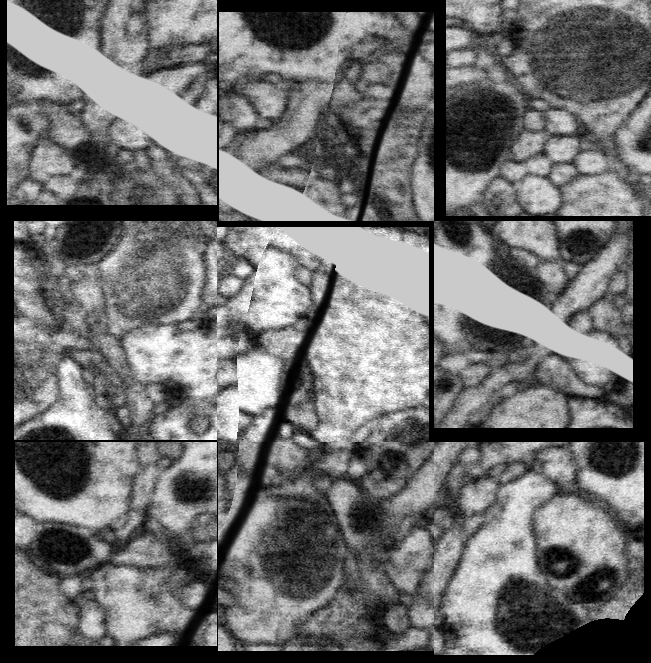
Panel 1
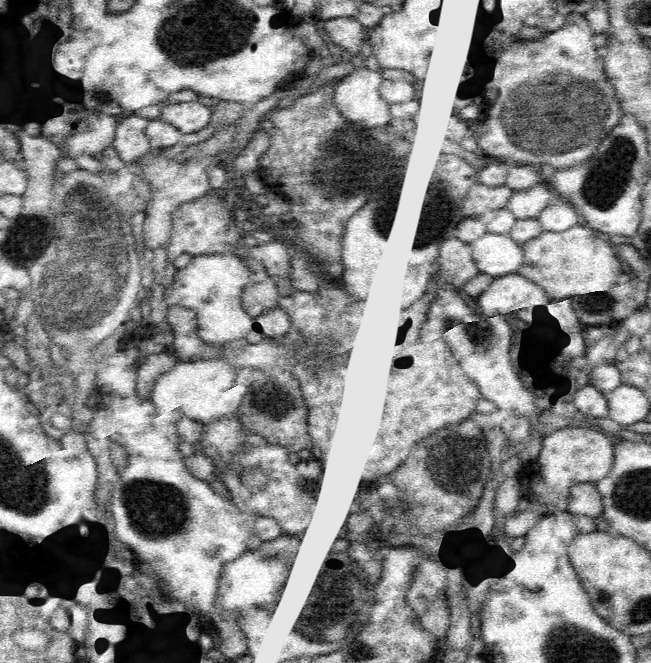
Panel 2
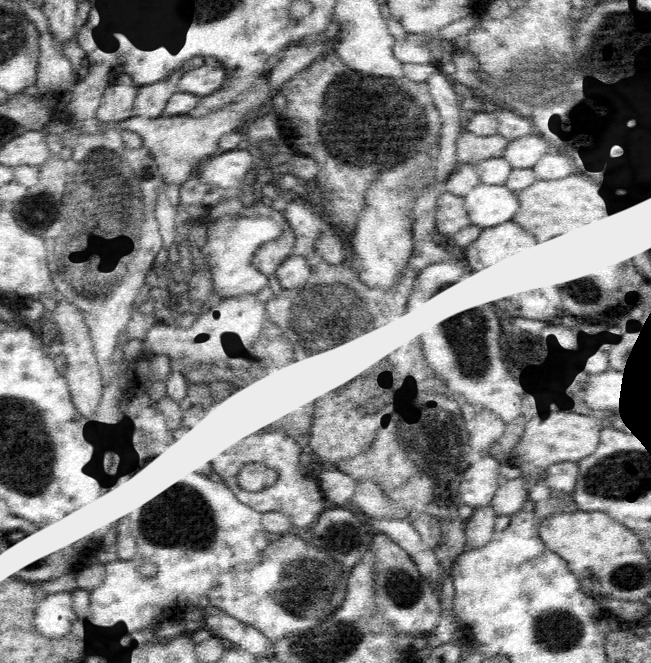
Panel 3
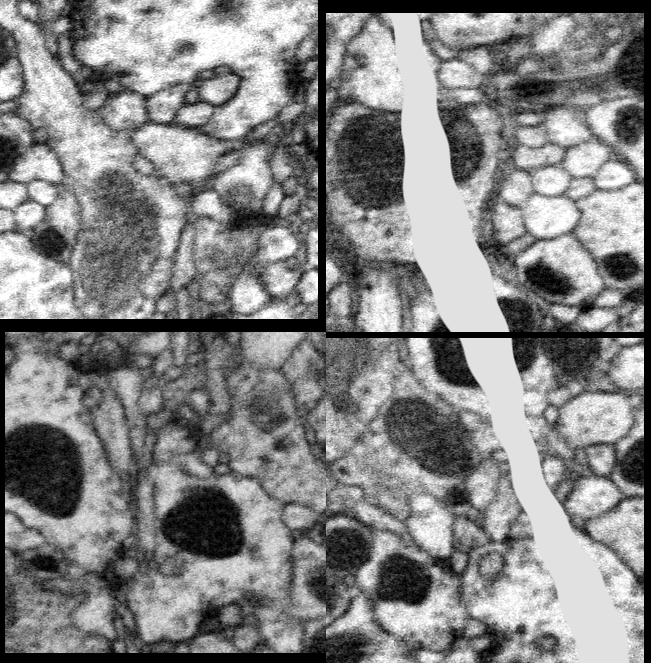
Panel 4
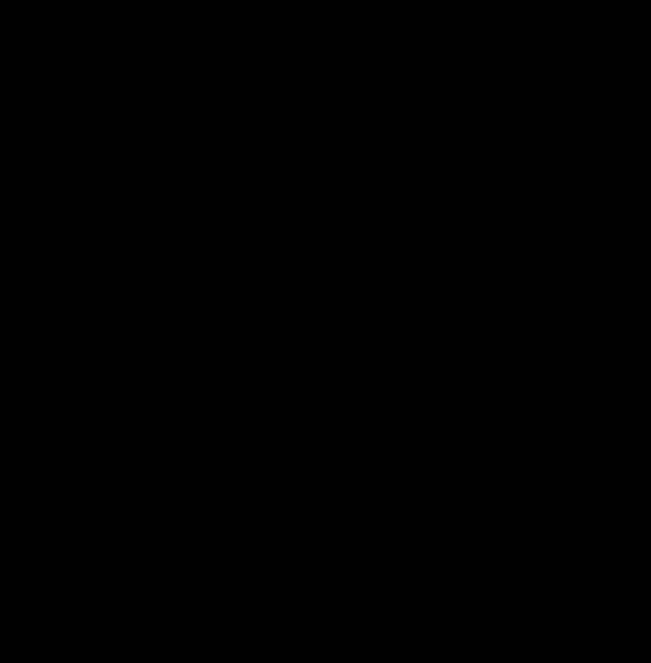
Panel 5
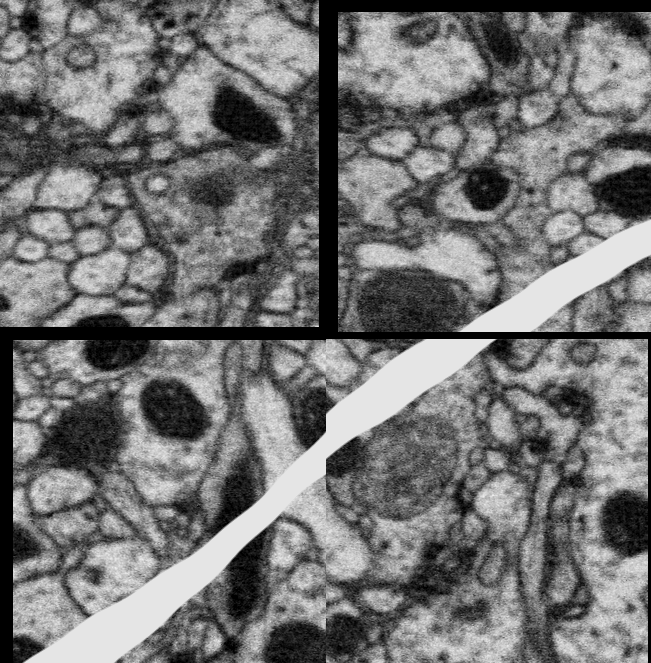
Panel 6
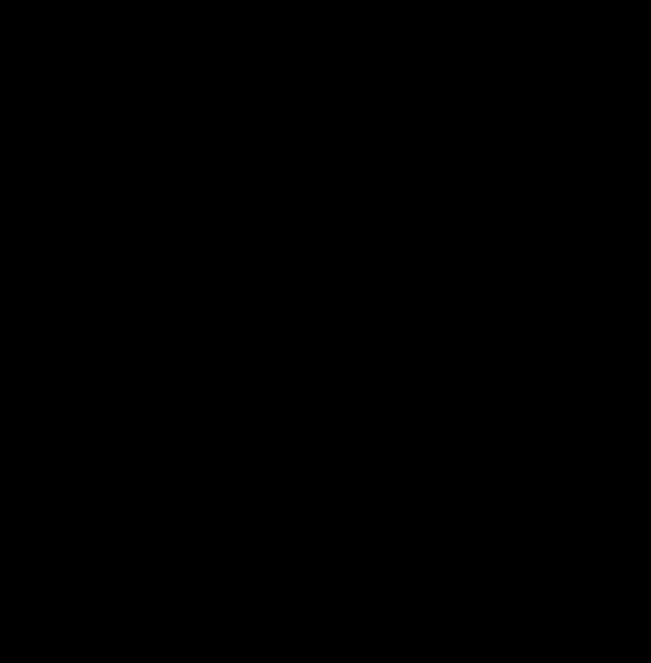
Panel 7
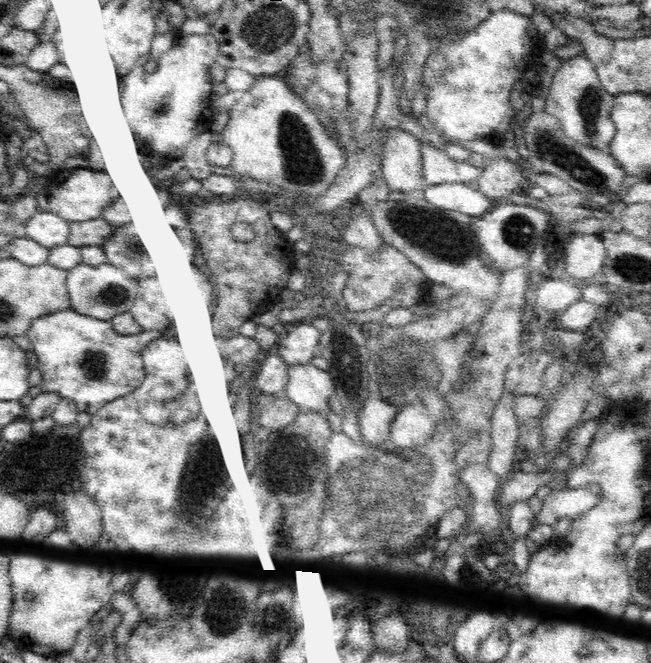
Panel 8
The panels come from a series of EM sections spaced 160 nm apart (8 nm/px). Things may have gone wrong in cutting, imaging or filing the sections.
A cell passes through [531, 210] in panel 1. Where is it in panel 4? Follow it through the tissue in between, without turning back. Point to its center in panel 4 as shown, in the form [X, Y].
[543, 217]

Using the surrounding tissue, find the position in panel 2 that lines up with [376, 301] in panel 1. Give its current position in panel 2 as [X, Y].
[346, 312]

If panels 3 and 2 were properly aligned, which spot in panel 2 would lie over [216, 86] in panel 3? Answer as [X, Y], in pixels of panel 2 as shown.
[204, 122]

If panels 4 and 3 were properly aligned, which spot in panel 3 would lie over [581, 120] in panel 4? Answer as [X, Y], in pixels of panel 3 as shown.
[532, 110]

